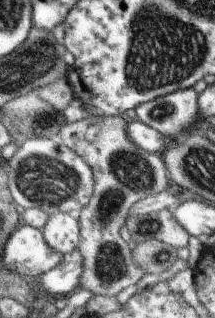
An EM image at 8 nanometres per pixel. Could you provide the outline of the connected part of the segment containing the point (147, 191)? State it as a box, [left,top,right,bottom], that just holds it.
[60,116,169,295]

